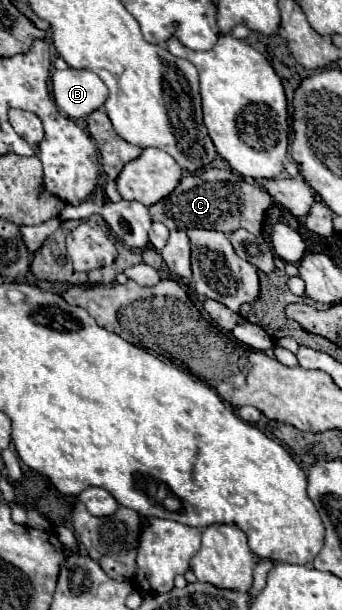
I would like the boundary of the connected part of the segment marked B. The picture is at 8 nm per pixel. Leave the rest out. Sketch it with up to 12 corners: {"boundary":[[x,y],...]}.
{"boundary":[[91,71],[51,77],[59,111],[81,119],[101,109],[107,85]]}

